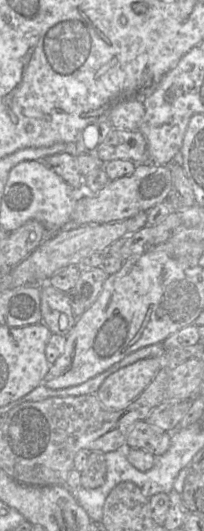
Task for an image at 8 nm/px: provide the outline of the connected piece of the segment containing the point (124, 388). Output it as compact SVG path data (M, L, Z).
M159 358L139 360L109 375L96 397L106 408L122 410L146 389L160 369Z

